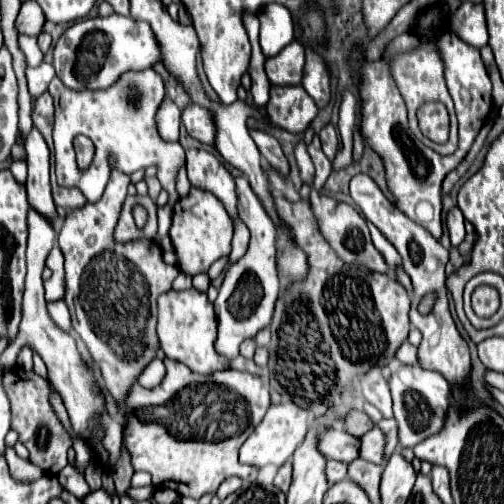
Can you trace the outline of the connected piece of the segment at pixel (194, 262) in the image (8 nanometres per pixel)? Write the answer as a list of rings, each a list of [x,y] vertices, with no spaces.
[[[191,188],[189,196],[181,198],[175,204],[173,224],[169,232],[177,254],[177,268],[191,276],[207,272],[215,260],[231,252],[231,234],[233,234],[233,222],[229,220],[225,208],[221,208],[221,202],[209,196],[209,192],[197,192],[195,188]]]

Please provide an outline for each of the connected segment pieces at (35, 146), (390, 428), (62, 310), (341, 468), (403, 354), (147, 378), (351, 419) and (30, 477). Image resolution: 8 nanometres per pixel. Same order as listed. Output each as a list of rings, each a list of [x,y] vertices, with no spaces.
[[[35,128],[27,136],[25,148],[27,148],[27,166],[29,166],[29,178],[25,190],[27,190],[29,206],[55,226],[59,216],[55,210],[51,184],[49,184],[49,148],[43,136]]]
[[[391,418],[391,420],[381,420],[377,426],[385,434],[385,452],[383,454],[385,454],[385,458],[389,458],[397,446],[397,424]]]
[[[63,300],[48,303],[47,310],[57,328],[61,328],[63,332],[71,332],[71,314]]]
[[[327,460],[325,476],[327,476],[327,482],[329,484],[335,484],[335,482],[343,480],[345,478],[345,464],[343,462],[337,462],[337,460]]]
[[[405,342],[399,350],[397,350],[397,358],[403,362],[403,364],[407,364],[407,366],[419,366],[419,358],[417,358],[417,348],[415,346],[411,346],[409,342]]]
[[[153,358],[145,368],[143,372],[137,376],[137,382],[145,388],[153,388],[153,384],[159,384],[161,382],[161,376],[165,376],[165,366],[159,358]]]
[[[349,410],[345,416],[343,416],[343,426],[345,430],[351,434],[351,436],[363,436],[369,428],[373,428],[369,416],[361,410]]]
[[[5,446],[5,458],[7,458],[7,464],[9,464],[9,470],[11,470],[11,476],[21,480],[21,482],[33,482],[37,478],[43,476],[41,468],[33,468],[31,464],[27,464],[27,460],[21,460],[13,446]]]

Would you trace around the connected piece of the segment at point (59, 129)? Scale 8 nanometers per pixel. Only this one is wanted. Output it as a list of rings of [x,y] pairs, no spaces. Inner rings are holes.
[[[153,68],[139,70],[139,72],[125,72],[125,76],[121,76],[121,80],[117,80],[117,84],[113,88],[107,88],[107,90],[101,90],[101,92],[69,92],[69,88],[65,88],[61,84],[61,80],[55,78],[49,84],[49,94],[55,98],[55,124],[53,124],[55,174],[57,174],[57,182],[61,186],[77,186],[83,192],[83,196],[87,198],[87,202],[97,202],[103,196],[103,188],[109,182],[109,174],[111,174],[109,156],[115,156],[117,168],[125,174],[133,174],[141,168],[145,170],[149,166],[157,166],[157,178],[159,178],[161,186],[169,192],[169,208],[173,208],[173,204],[179,200],[175,180],[177,180],[179,168],[185,164],[185,150],[181,148],[179,142],[161,140],[161,136],[155,128],[155,112],[157,112],[159,104],[163,102],[165,88],[163,88],[161,76]],[[79,134],[91,138],[91,142],[95,146],[95,158],[93,158],[93,162],[87,170],[79,170],[77,164],[75,164],[73,138],[79,136]]]

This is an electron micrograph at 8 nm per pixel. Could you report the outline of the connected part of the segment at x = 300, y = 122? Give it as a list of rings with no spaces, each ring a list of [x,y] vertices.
[[[271,86],[271,98],[265,110],[275,126],[291,134],[305,132],[317,116],[317,106],[303,86]]]

